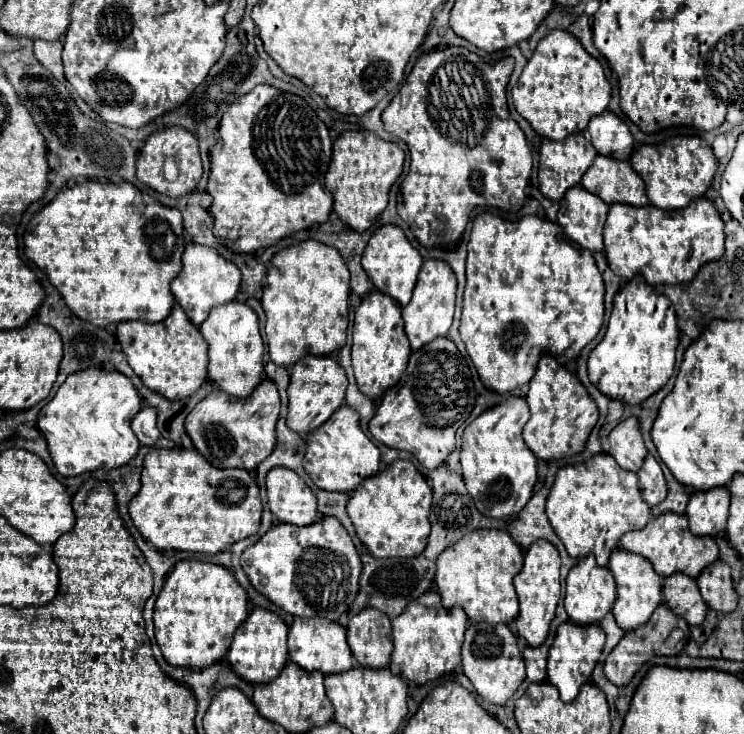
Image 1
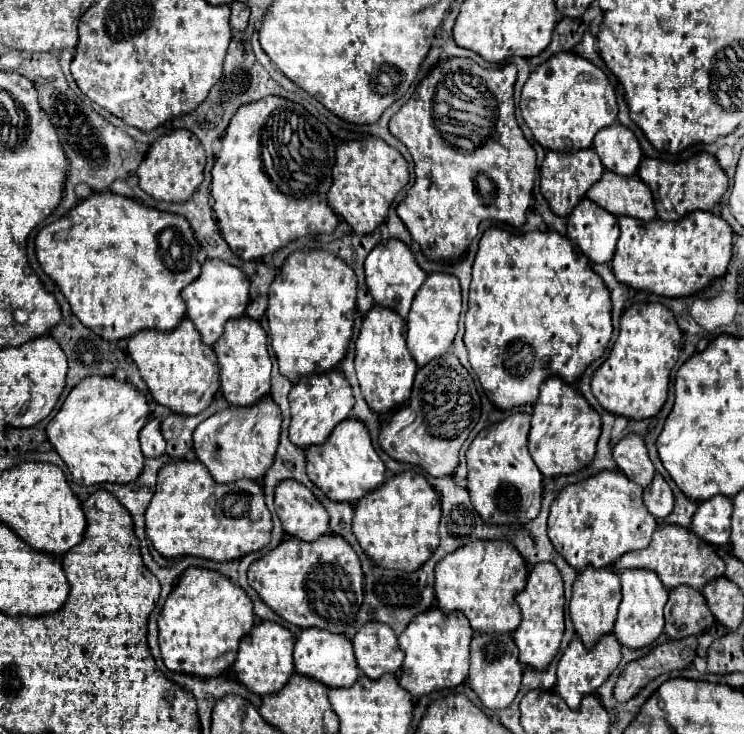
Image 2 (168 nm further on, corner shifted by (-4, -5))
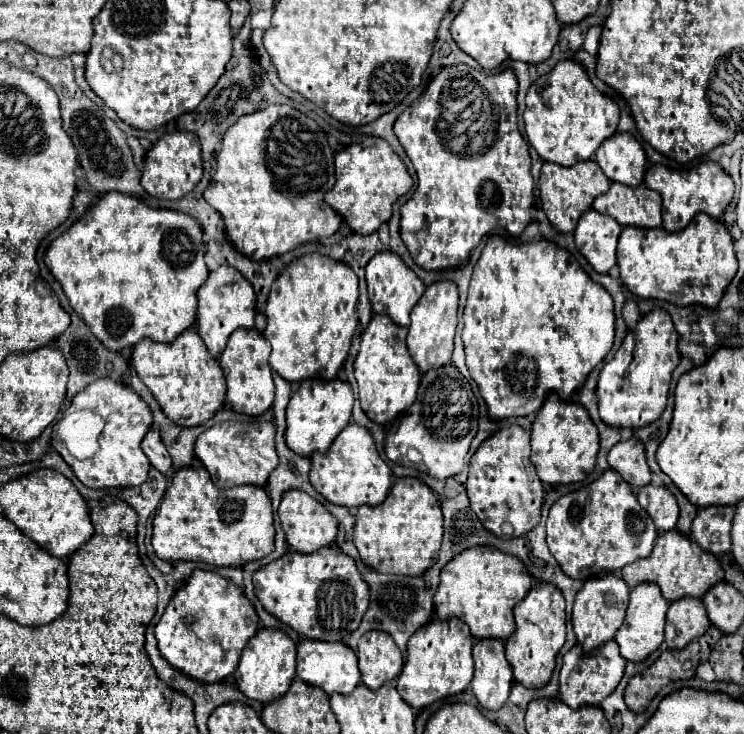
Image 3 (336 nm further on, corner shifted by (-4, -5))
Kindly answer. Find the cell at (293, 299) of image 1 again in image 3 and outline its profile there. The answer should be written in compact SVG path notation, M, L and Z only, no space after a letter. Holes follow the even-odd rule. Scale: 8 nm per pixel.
M307 254L307 256L295 258L273 282L267 298L267 308L265 308L267 328L263 334L273 348L269 356L271 368L289 382L301 382L305 378L315 378L315 376L321 376L323 380L333 380L349 354L351 340L359 324L357 296L359 296L357 276L347 264L321 254Z

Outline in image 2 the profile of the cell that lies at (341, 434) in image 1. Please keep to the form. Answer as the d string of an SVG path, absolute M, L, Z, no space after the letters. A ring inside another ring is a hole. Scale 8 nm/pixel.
M347 418L331 432L325 444L307 448L307 476L331 500L353 504L385 482L385 464L375 452L365 424L357 418Z

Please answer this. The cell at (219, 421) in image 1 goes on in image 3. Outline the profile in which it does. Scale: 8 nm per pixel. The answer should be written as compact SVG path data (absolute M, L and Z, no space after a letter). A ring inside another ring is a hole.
M265 420L219 422L201 432L195 444L195 454L211 474L211 480L213 484L217 484L217 488L231 488L239 484L263 486L267 482L267 476L279 464L275 452L275 422Z

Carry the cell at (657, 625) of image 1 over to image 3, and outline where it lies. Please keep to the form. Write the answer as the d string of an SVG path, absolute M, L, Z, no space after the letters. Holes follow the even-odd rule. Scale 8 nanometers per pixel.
M693 640L681 650L665 650L653 666L633 676L625 688L625 704L633 712L643 712L649 700L669 682L695 676L699 664L699 642Z

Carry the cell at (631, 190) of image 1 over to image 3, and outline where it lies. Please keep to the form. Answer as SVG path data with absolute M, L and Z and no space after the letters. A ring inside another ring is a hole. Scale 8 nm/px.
M611 182L609 190L597 196L597 200L593 202L593 208L601 214L615 218L621 226L637 226L637 228L659 228L661 226L661 196L645 188L645 184L639 184L637 188L629 188L625 184Z

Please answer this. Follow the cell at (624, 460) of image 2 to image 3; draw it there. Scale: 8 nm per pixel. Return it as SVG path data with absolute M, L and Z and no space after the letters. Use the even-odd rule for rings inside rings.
M633 436L625 442L617 442L607 458L611 468L617 470L633 488L641 488L651 482L651 470L645 460L645 446L639 438Z

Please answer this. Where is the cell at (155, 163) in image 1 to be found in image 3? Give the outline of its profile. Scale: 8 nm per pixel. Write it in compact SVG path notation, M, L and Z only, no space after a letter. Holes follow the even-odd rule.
M171 132L155 142L155 146L145 154L141 186L155 198L163 200L179 200L187 192L195 188L201 180L203 164L201 164L201 144L193 132Z

